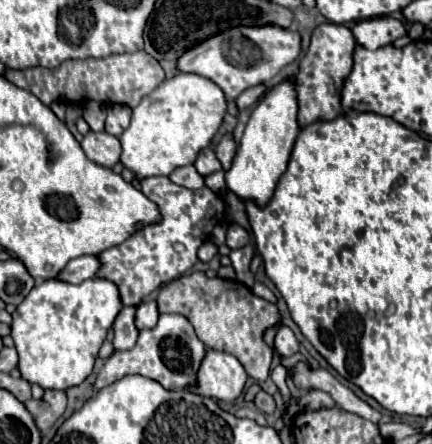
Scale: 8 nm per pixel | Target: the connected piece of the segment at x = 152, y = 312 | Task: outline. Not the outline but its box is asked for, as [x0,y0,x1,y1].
[136,301,158,329]

